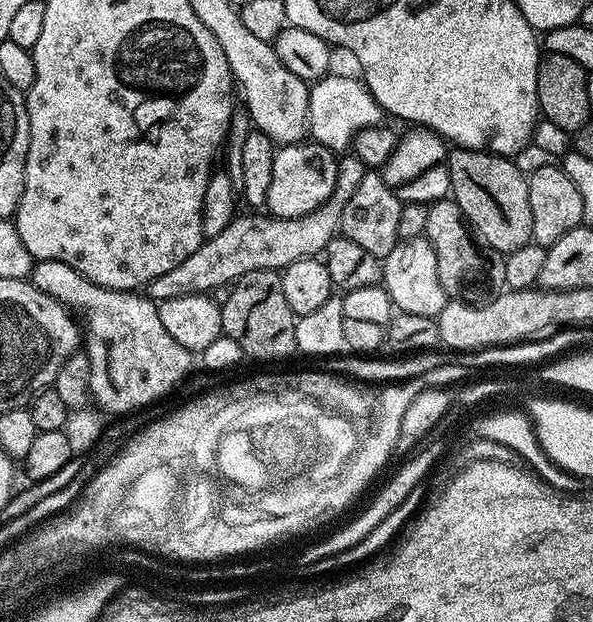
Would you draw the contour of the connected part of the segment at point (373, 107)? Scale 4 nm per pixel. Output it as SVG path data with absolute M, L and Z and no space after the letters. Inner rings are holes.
M328 74L321 79L317 79L309 87L307 116L306 128L311 139L322 143L323 146L330 147L333 152L342 152L351 145L353 138L357 137L362 131L370 127L377 127L381 123L379 121L383 120L384 113L361 79Z

